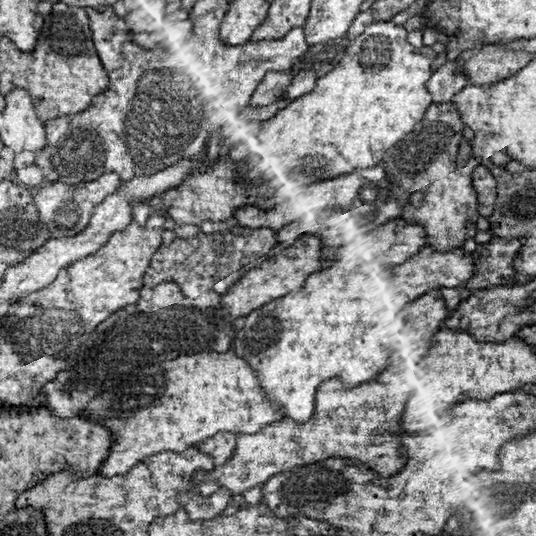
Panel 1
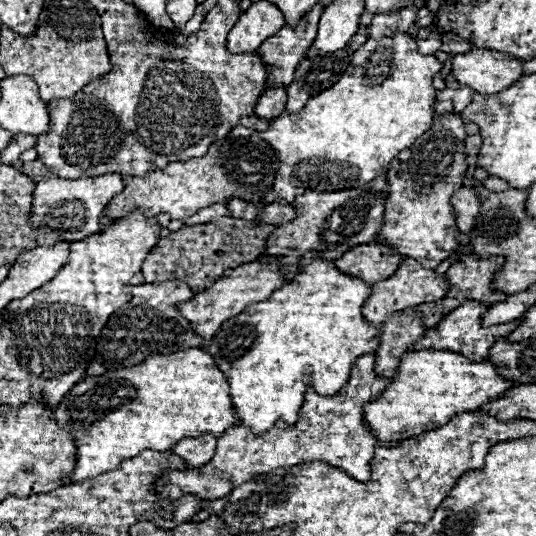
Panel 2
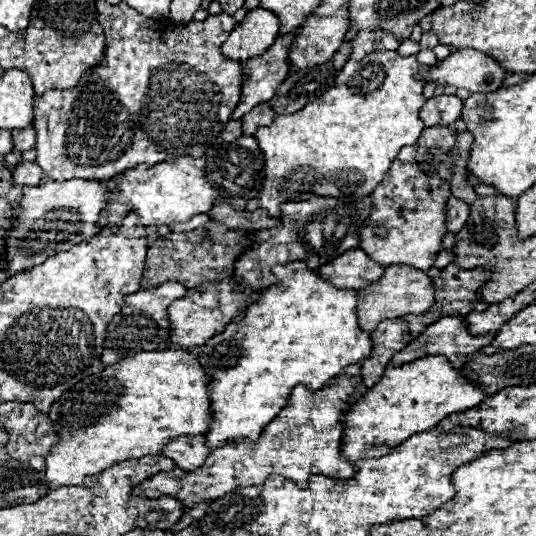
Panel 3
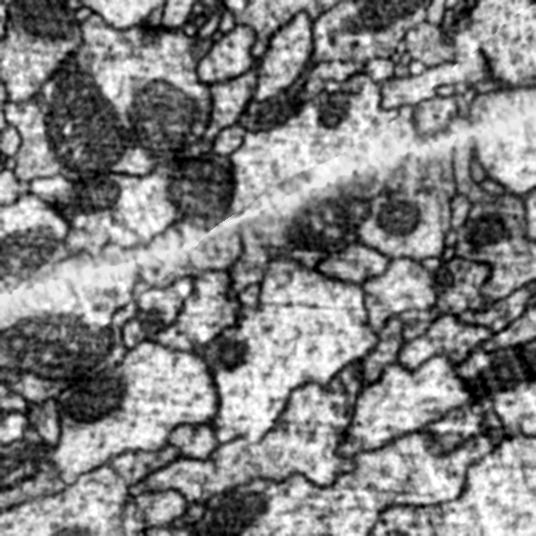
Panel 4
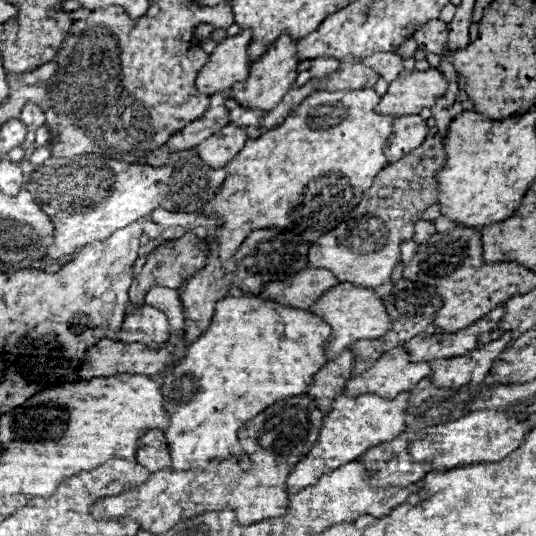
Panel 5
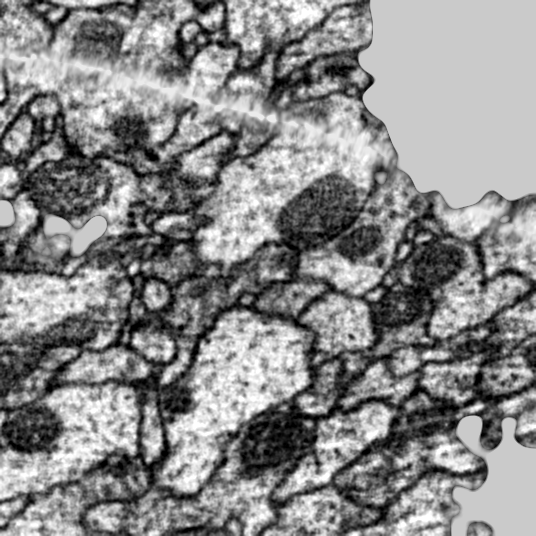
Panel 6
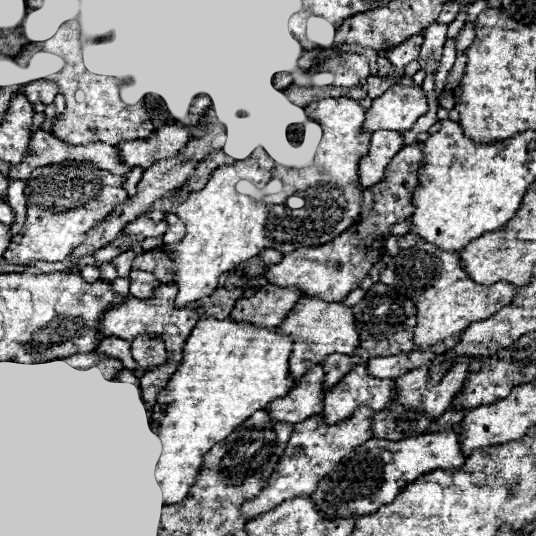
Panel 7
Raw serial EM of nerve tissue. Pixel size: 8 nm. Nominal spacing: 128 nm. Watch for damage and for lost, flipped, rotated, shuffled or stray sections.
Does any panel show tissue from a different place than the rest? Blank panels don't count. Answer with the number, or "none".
none

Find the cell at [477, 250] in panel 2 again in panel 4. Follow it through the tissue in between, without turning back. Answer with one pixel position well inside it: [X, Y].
[496, 233]

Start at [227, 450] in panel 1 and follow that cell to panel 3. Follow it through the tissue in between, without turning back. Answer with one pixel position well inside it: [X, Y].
[188, 452]

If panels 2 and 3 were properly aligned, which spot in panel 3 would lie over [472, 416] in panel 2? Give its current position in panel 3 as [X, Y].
[472, 416]

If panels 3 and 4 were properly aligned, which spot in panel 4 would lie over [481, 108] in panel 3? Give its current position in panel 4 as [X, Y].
[485, 103]

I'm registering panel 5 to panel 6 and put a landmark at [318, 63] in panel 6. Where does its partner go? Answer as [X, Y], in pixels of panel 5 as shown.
[323, 64]

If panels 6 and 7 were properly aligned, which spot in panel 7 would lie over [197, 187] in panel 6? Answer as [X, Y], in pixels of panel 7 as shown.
[192, 185]

